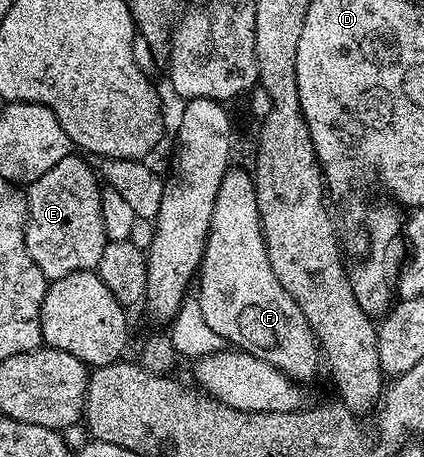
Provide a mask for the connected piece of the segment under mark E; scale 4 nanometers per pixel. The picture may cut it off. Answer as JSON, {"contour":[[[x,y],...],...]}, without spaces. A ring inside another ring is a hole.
{"contour":[[[72,152],[65,160],[53,164],[45,176],[41,176],[36,182],[30,183],[26,191],[27,196],[27,227],[25,228],[25,244],[29,256],[33,256],[33,264],[41,268],[41,272],[54,280],[61,276],[69,276],[73,272],[82,270],[95,270],[101,260],[101,252],[105,252],[107,233],[105,224],[101,220],[101,196],[103,190],[91,171],[91,166],[86,162],[86,157]]]}

